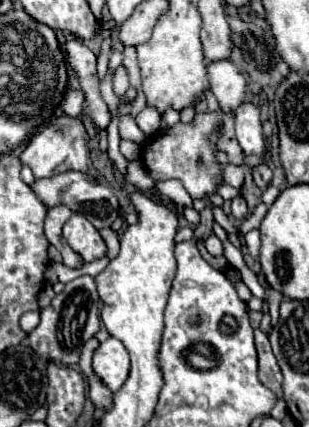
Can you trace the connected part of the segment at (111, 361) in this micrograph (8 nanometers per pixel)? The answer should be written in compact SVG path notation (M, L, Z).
M115 338L101 342L93 354L93 372L111 392L117 392L121 382L125 382L125 374L129 374L129 354L125 354L125 346Z

